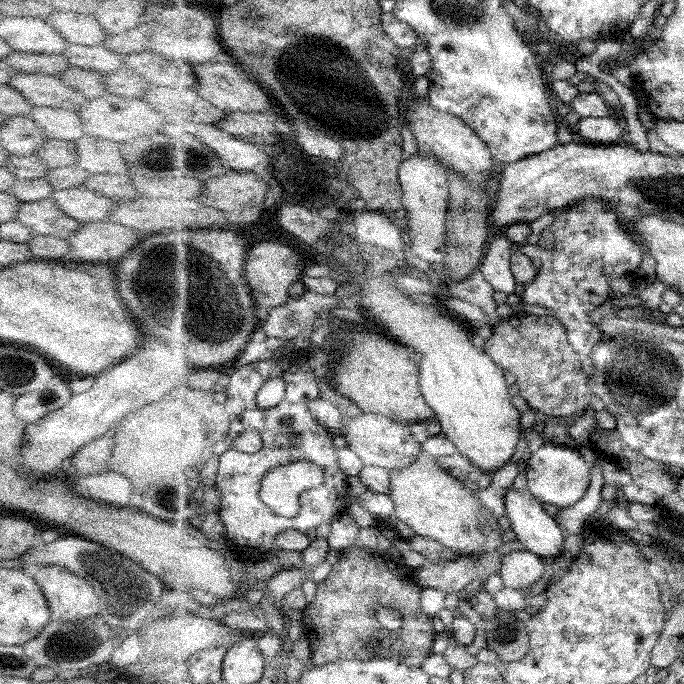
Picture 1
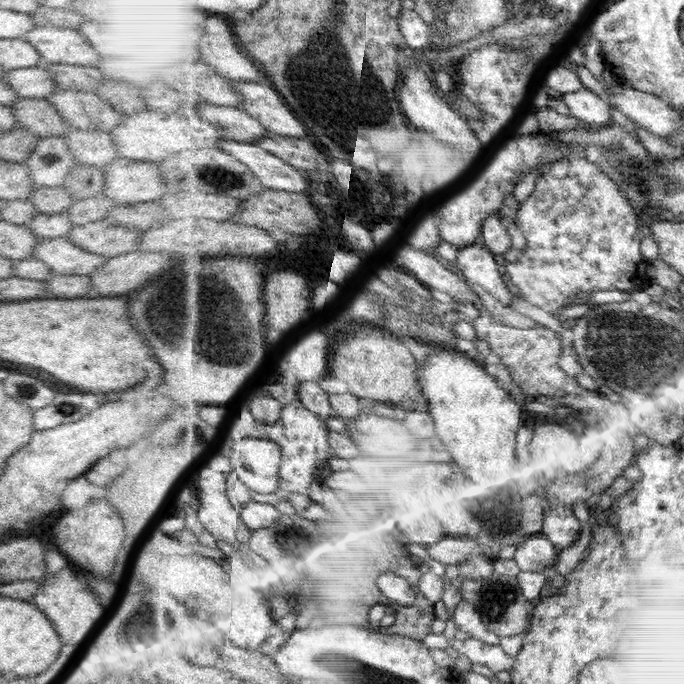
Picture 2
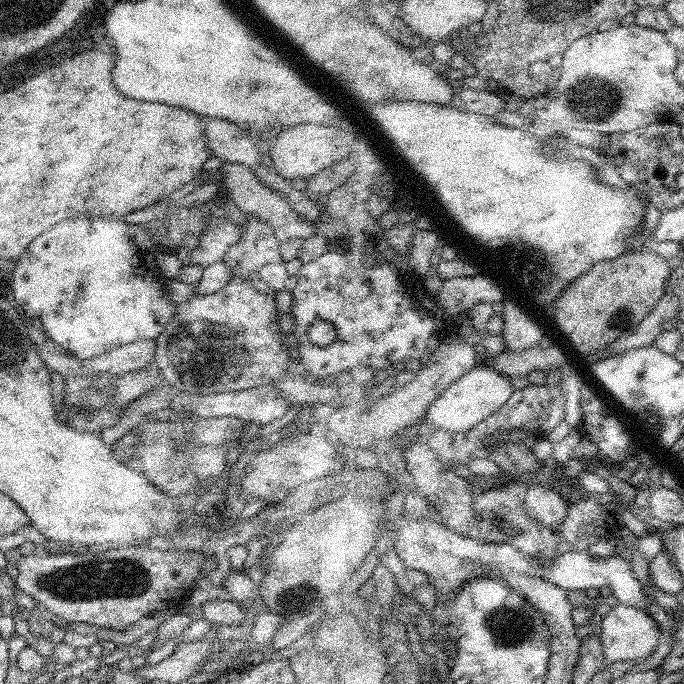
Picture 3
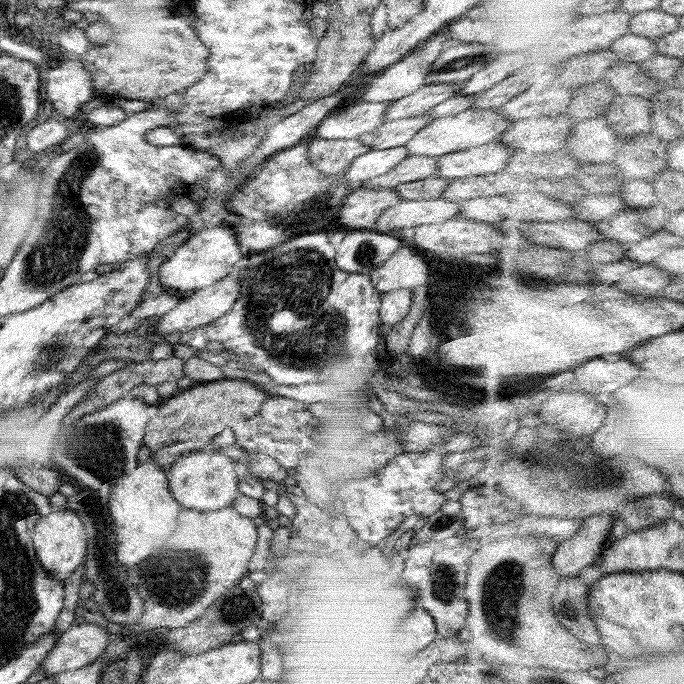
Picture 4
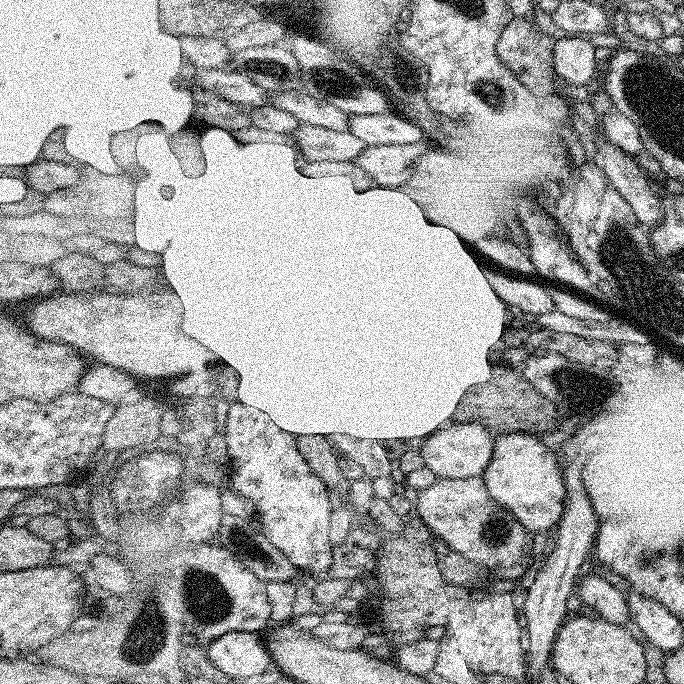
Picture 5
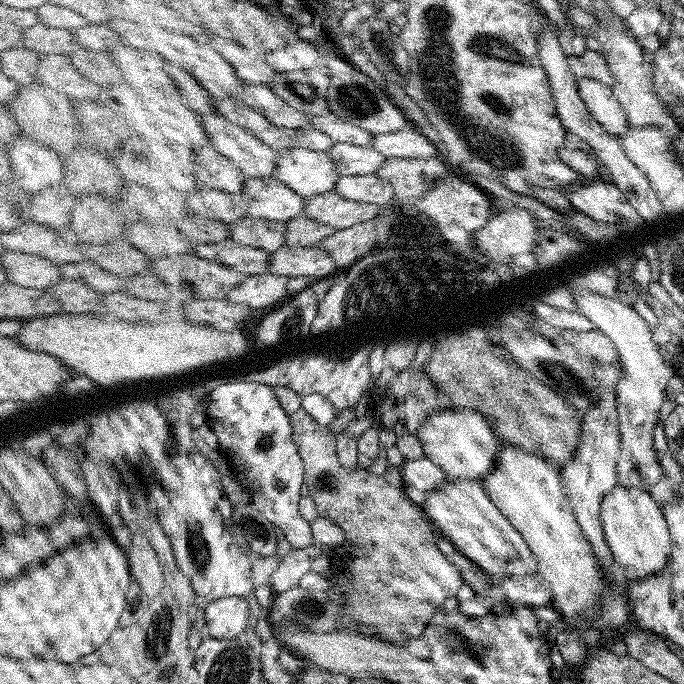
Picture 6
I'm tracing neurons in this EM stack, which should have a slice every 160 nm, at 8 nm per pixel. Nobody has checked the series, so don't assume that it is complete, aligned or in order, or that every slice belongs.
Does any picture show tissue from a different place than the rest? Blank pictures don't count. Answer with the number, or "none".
3

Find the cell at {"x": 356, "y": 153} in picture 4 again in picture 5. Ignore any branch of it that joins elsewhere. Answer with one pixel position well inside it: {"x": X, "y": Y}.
{"x": 394, "y": 165}

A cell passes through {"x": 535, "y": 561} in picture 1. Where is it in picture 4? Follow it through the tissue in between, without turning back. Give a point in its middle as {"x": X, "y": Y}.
{"x": 79, "y": 645}

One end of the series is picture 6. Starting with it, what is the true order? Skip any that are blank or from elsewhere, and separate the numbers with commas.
6, 5, 4, 2, 1

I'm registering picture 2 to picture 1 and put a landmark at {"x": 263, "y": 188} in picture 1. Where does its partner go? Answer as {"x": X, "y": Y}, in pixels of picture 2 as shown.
{"x": 278, "y": 203}

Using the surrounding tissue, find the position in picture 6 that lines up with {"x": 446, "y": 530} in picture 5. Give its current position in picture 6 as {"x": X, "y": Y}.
{"x": 454, "y": 536}

